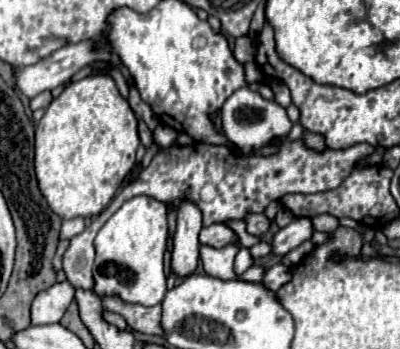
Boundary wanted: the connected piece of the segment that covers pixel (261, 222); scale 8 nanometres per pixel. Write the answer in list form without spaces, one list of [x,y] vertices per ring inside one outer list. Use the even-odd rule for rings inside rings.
[[[246,215],[244,223],[246,223],[246,231],[250,235],[262,235],[262,233],[268,231],[266,215]]]

